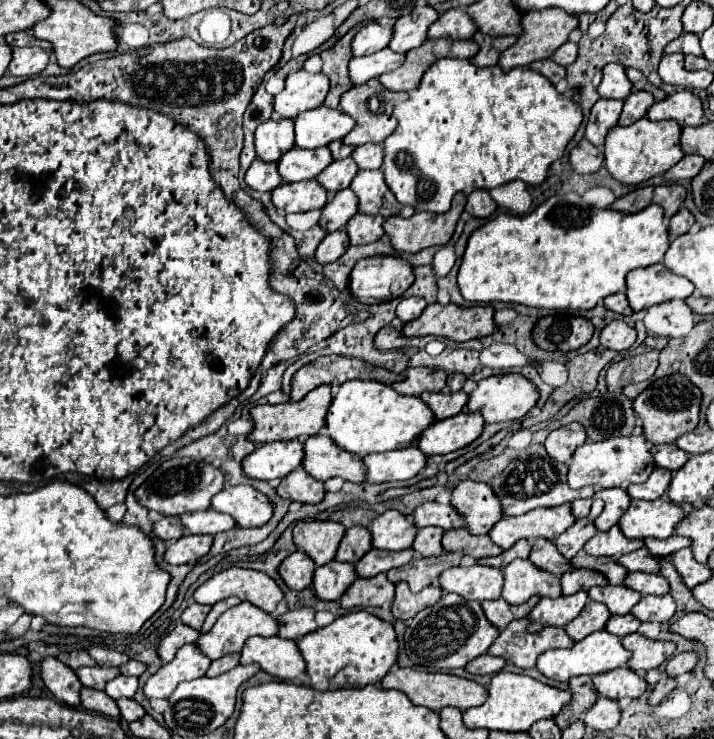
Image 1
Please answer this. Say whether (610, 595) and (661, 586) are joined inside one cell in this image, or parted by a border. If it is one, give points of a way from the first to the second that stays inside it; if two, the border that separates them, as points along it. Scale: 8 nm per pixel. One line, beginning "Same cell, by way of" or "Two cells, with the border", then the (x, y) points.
Two cells, with the border (622, 584), (626, 586), (626, 588), (631, 588), (632, 590), (636, 590), (636, 592), (640, 592), (640, 594), (643, 597)

